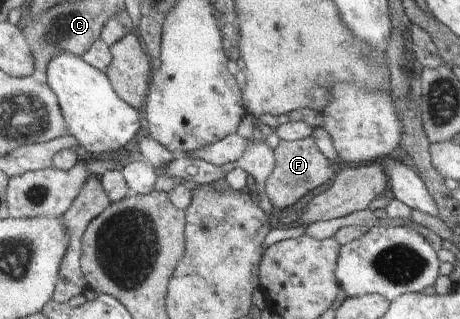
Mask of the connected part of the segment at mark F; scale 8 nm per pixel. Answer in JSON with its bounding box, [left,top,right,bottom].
[265,136,336,212]

